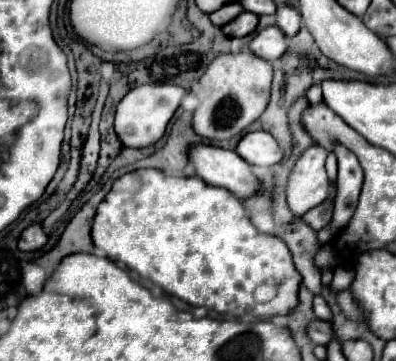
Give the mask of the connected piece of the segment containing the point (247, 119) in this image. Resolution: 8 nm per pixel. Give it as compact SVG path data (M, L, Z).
M250 51L240 53L222 53L206 69L200 79L202 101L192 115L192 129L202 139L222 141L232 139L252 125L266 109L270 101L270 81L272 67L268 61L252 55Z

